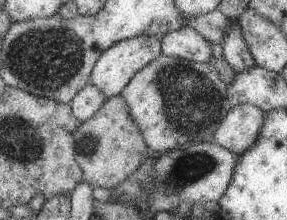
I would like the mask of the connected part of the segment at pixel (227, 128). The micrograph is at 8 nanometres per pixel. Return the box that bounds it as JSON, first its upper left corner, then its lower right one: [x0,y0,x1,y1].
[209,104,265,154]

